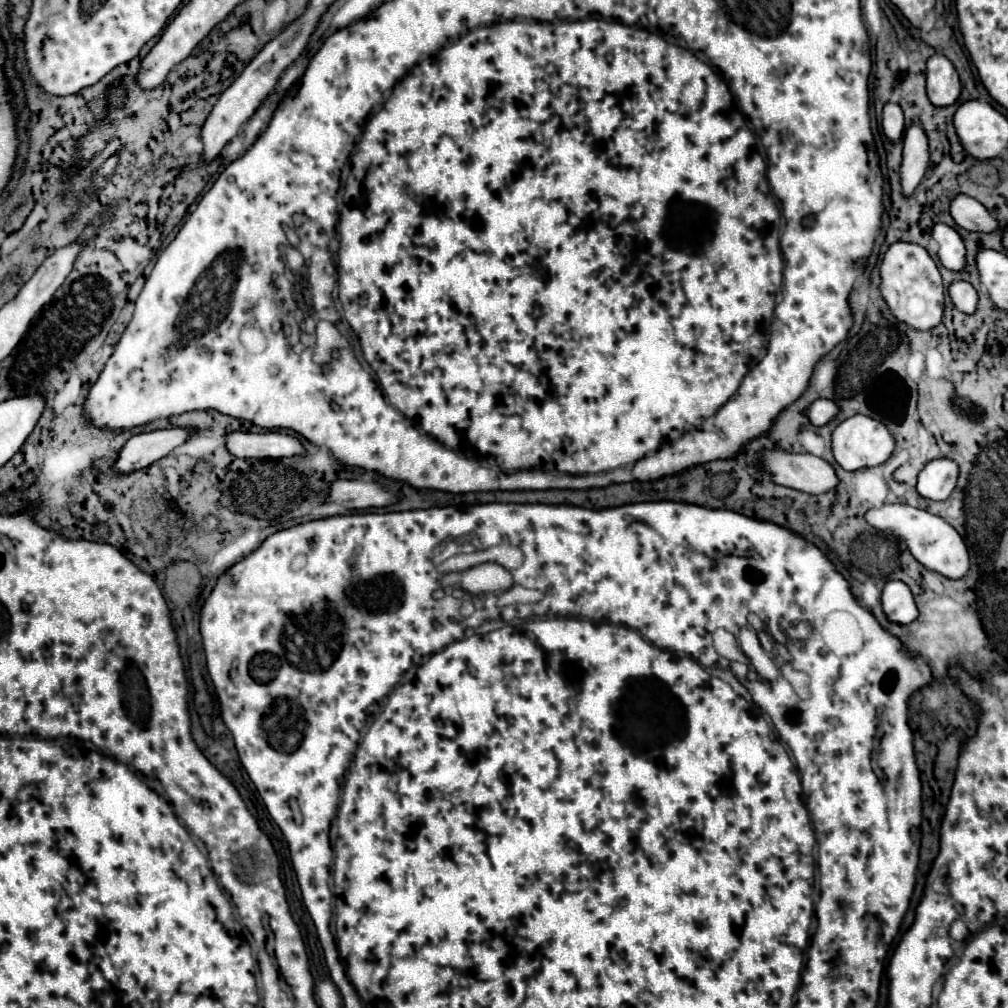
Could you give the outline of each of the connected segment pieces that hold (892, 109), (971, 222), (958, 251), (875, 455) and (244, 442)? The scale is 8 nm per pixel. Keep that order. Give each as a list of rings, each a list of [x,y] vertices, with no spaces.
[[[888,102],[884,106],[884,112],[882,112],[882,130],[884,130],[886,138],[892,144],[902,140],[902,134],[904,134],[904,114],[902,114],[902,108],[898,104]]]
[[[956,194],[950,200],[950,216],[968,232],[992,232],[998,228],[996,218],[978,200],[966,194]]]
[[[934,224],[932,226],[932,238],[938,242],[938,258],[948,270],[962,270],[964,268],[964,258],[966,258],[966,248],[958,232],[946,224]]]
[[[854,414],[854,416],[846,418],[832,432],[834,460],[848,472],[878,466],[878,464],[882,464],[890,458],[892,450],[894,450],[894,438],[888,432],[888,428],[882,422],[878,422],[874,418],[868,418],[868,416],[862,416],[862,414]]]
[[[232,432],[226,436],[228,450],[238,458],[290,458],[304,454],[304,446],[290,434],[282,432]]]

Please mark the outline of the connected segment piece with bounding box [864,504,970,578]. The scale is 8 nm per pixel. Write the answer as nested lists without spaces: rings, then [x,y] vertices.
[[[882,504],[878,508],[870,508],[864,514],[864,520],[874,526],[880,532],[888,532],[894,534],[896,538],[904,540],[908,550],[912,552],[912,556],[926,568],[940,572],[946,578],[962,578],[966,576],[968,568],[970,568],[970,560],[968,560],[968,550],[966,544],[962,542],[962,538],[958,536],[958,532],[944,522],[940,516],[934,516],[926,510],[920,508],[912,508],[906,504]]]

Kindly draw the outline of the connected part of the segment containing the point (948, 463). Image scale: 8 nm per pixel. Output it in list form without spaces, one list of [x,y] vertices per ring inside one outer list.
[[[938,458],[932,460],[924,466],[924,470],[918,474],[918,484],[916,490],[922,498],[930,500],[946,500],[958,480],[958,466],[956,462],[948,458]]]

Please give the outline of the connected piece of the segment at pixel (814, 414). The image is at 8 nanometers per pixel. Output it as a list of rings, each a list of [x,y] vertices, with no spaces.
[[[814,400],[806,408],[806,416],[808,416],[810,424],[814,424],[814,426],[824,426],[836,414],[838,414],[838,406],[834,402],[830,402],[830,400]]]

